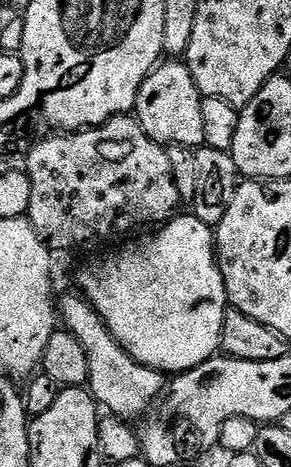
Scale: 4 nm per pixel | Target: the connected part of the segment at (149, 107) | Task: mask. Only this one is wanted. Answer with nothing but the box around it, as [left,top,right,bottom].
[135,61,204,149]

